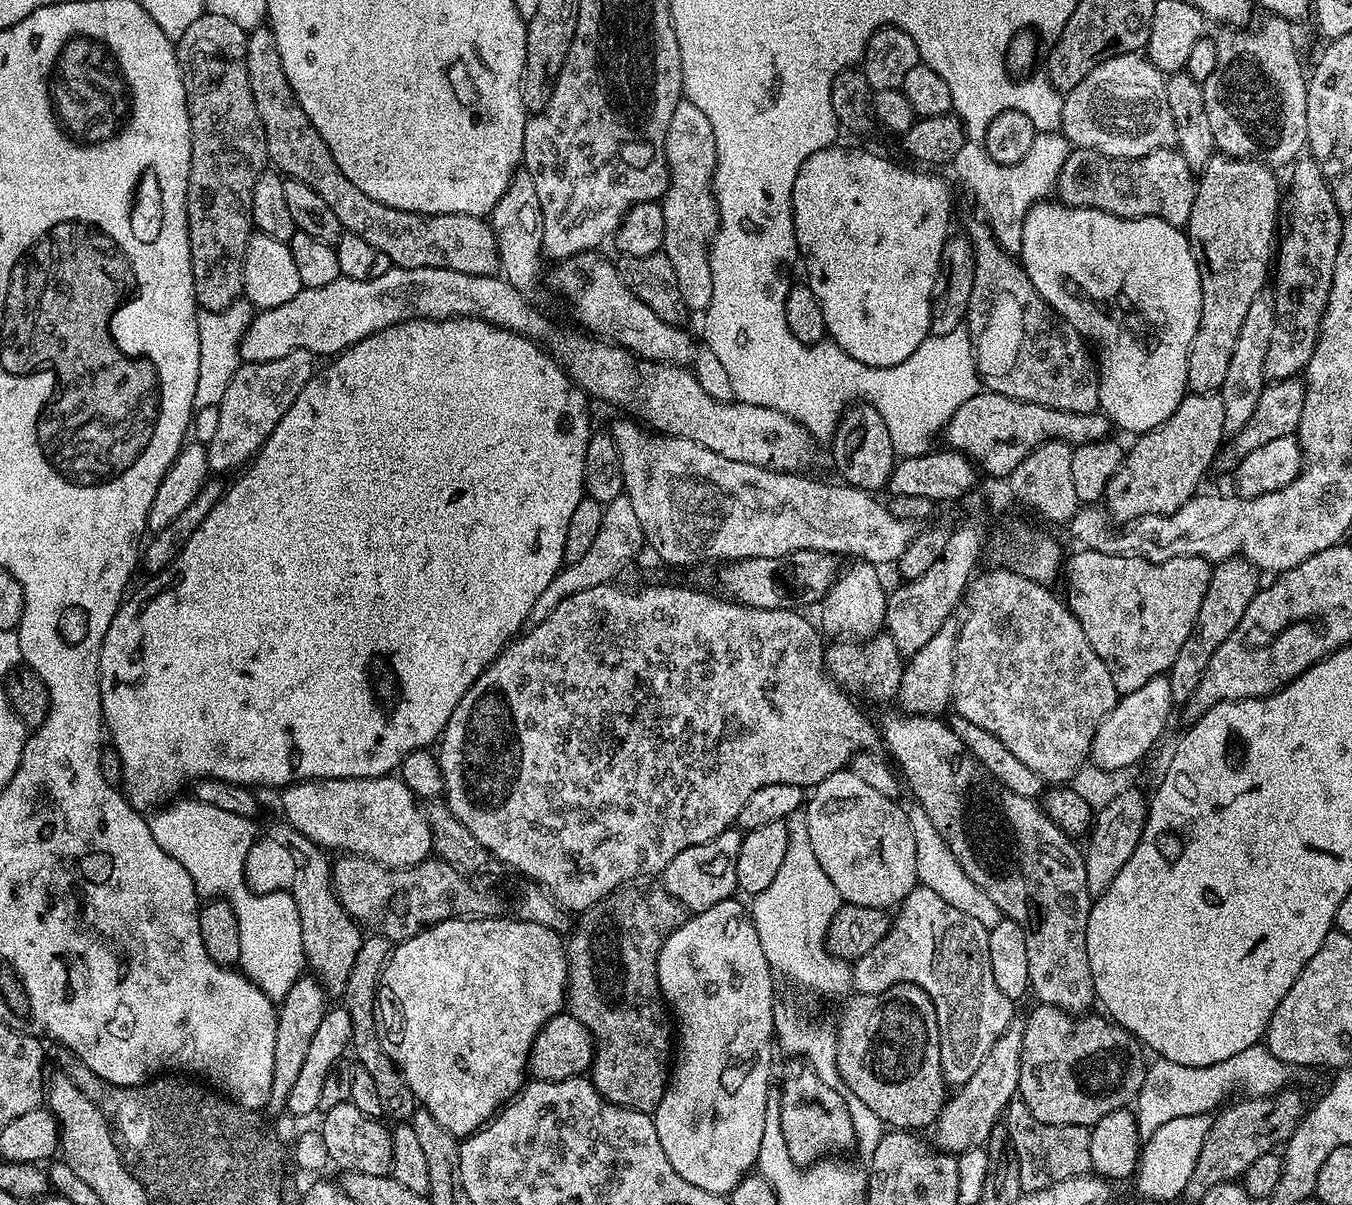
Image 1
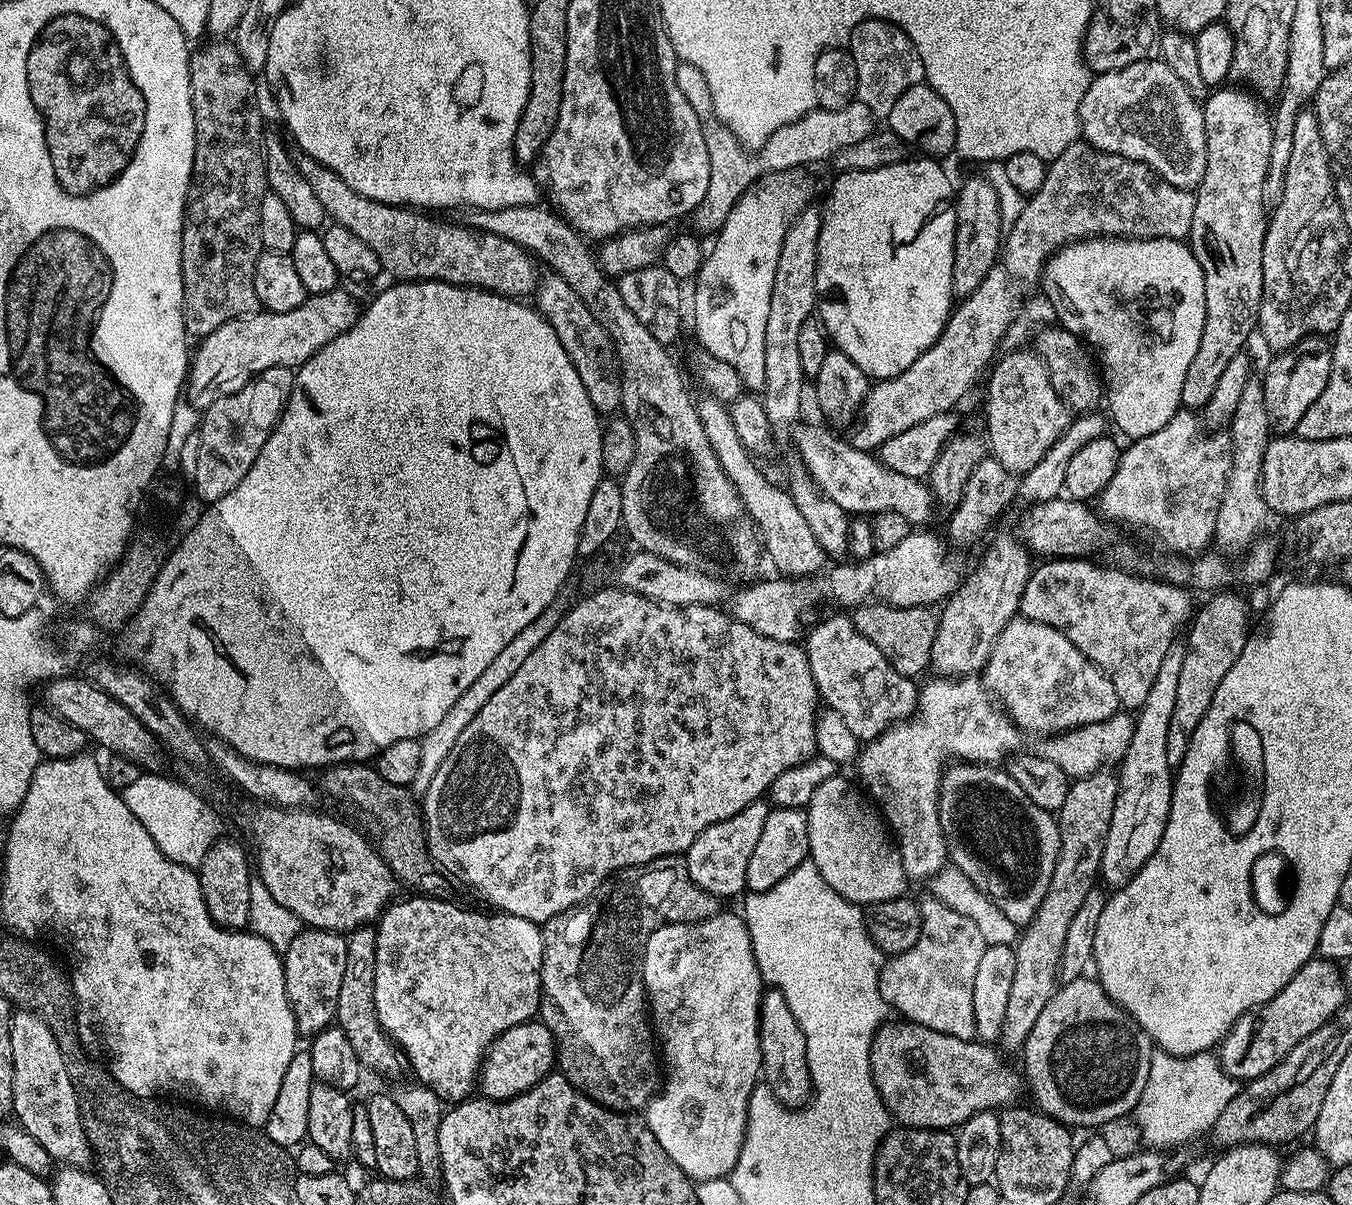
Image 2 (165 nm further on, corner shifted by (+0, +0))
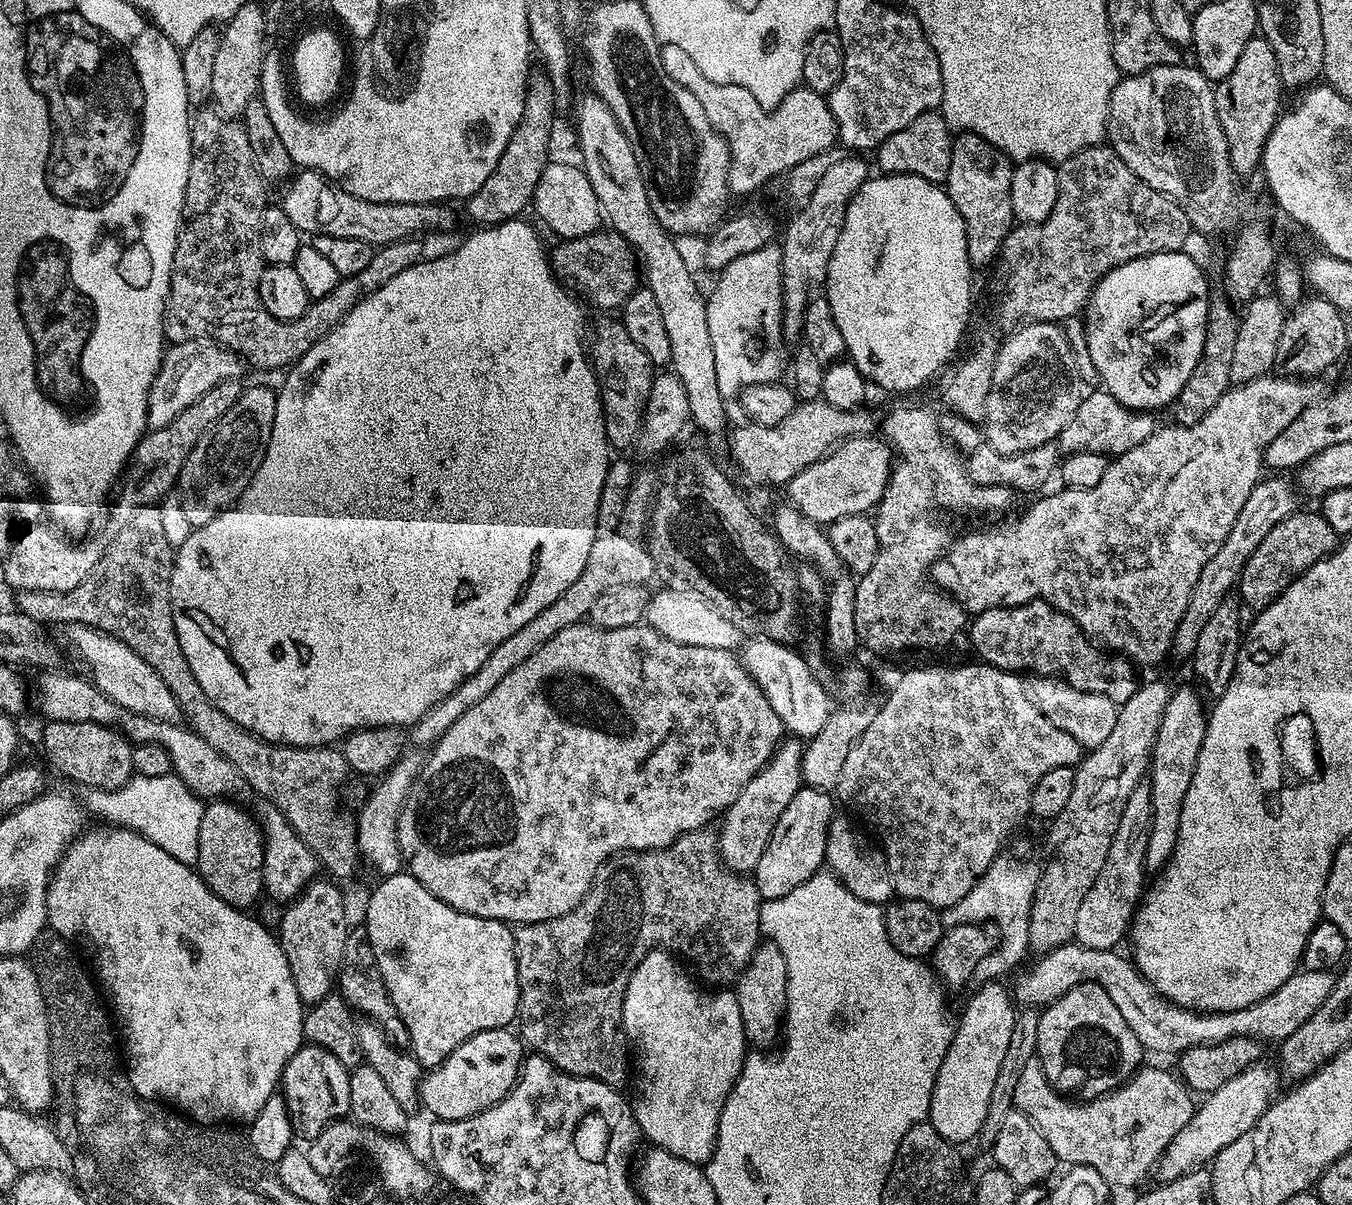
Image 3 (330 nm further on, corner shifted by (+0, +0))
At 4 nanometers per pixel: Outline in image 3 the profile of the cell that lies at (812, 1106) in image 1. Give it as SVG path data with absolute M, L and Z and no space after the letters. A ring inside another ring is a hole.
M771 942L761 943L743 972L734 981L738 1011L742 1013L744 1039L753 1049L772 1050L777 1047L784 1027L786 1010L786 958Z

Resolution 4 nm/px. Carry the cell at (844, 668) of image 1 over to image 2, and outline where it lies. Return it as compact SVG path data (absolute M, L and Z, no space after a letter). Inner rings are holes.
M869 602L857 607L851 613L854 626L878 650L882 650L884 657L898 670L898 674L919 677L919 672L928 672L932 662L934 638L936 637L936 624L938 616L931 607L926 608L895 608L889 604Z

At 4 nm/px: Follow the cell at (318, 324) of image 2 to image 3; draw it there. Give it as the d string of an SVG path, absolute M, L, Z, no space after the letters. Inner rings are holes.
M197 338L194 340L185 340L176 342L165 351L164 358L160 362L160 373L154 378L152 389L148 395L148 428L164 428L170 422L174 422L178 418L178 414L182 414L182 410L186 410L188 406L193 405L202 395L206 394L212 387L218 387L223 380L231 380L239 377L241 357L231 352L224 345L216 343L211 338Z

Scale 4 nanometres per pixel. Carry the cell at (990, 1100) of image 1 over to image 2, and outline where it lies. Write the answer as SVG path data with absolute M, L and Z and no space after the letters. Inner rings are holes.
M1101 770L1069 783L1066 802L1062 802L1058 813L1060 857L1055 866L1054 878L1051 879L1051 890L1047 892L1031 924L1019 933L1014 945L1014 982L998 1041L1001 1049L1023 1049L1030 1030L1034 1030L1034 1022L1038 1022L1038 1014L1042 1014L1046 1002L1050 1002L1056 993L1066 932L1070 930L1074 914L1078 914L1078 908L1082 902L1086 902L1086 894L1097 887L1102 850L1110 830L1110 818L1114 814L1114 802L1119 789L1117 773L1112 770Z

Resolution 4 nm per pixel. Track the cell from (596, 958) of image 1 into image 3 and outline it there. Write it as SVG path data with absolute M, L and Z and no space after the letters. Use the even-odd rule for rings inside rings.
M711 827L682 834L665 848L611 856L596 871L584 901L570 914L515 929L521 1041L561 1072L620 1086L628 1076L628 1064L630 1068L630 1048L622 1027L622 1002L638 962L654 948L676 944L677 953L689 952L704 967L706 979L717 976L724 983L721 985L731 985L762 942L761 903L755 879L733 872L721 860L720 841Z

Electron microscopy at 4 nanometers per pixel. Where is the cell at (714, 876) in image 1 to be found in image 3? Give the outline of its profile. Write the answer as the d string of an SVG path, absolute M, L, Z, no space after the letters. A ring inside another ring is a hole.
M784 738L776 746L776 753L758 770L750 782L734 798L734 802L723 813L724 825L718 828L720 841L720 858L727 868L741 874L755 873L758 858L762 858L762 850L766 850L766 842L770 842L770 834L782 818L782 810L790 803L790 798L802 787L802 754L804 744L796 738Z

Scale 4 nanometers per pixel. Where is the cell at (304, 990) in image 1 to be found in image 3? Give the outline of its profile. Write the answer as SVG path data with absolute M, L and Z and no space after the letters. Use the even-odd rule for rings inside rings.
M317 878L281 913L278 939L286 954L286 962L290 962L290 974L294 974L298 998L305 1006L317 1004L322 1002L322 998L333 995L338 984L342 954L346 950L346 938L350 929L346 902L338 887L340 886L331 879Z

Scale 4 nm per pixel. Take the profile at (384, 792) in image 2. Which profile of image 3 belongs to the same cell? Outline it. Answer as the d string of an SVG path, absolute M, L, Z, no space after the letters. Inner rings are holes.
M159 507L139 508L125 524L115 529L116 537L107 541L102 558L98 558L98 566L90 570L90 574L74 590L69 592L43 592L30 590L29 592L16 592L15 607L24 615L28 615L43 626L48 623L67 626L70 624L85 624L97 628L107 636L116 636L126 646L138 654L154 670L158 670L158 678L170 686L170 692L180 707L181 717L186 721L187 727L197 732L222 758L226 758L242 774L245 785L253 788L258 795L264 796L267 803L272 804L290 822L290 826L302 842L315 854L317 861L322 865L329 877L337 881L348 880L356 872L356 863L361 863L360 848L356 845L356 821L348 817L340 809L340 787L344 779L350 776L350 769L343 751L339 747L326 748L289 748L287 746L273 746L261 736L247 732L234 718L222 714L214 702L202 690L202 686L194 678L194 670L190 670L190 662L186 662L186 654L182 654L182 646L178 642L178 634L174 626L172 613L172 599L170 598L170 578L172 577L172 561L174 559L174 544L168 541L168 528L164 525L164 516Z

